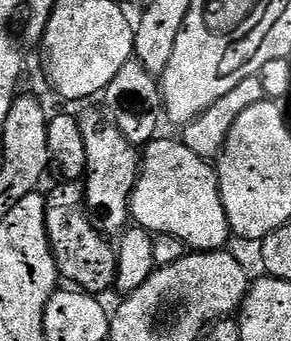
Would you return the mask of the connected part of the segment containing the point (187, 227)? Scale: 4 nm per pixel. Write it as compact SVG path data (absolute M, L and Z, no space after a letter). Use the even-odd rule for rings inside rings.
M155 139L140 153L138 182L130 196L130 215L135 226L147 233L176 235L189 250L219 252L232 234L219 195L217 170L211 162L201 160L181 140Z

